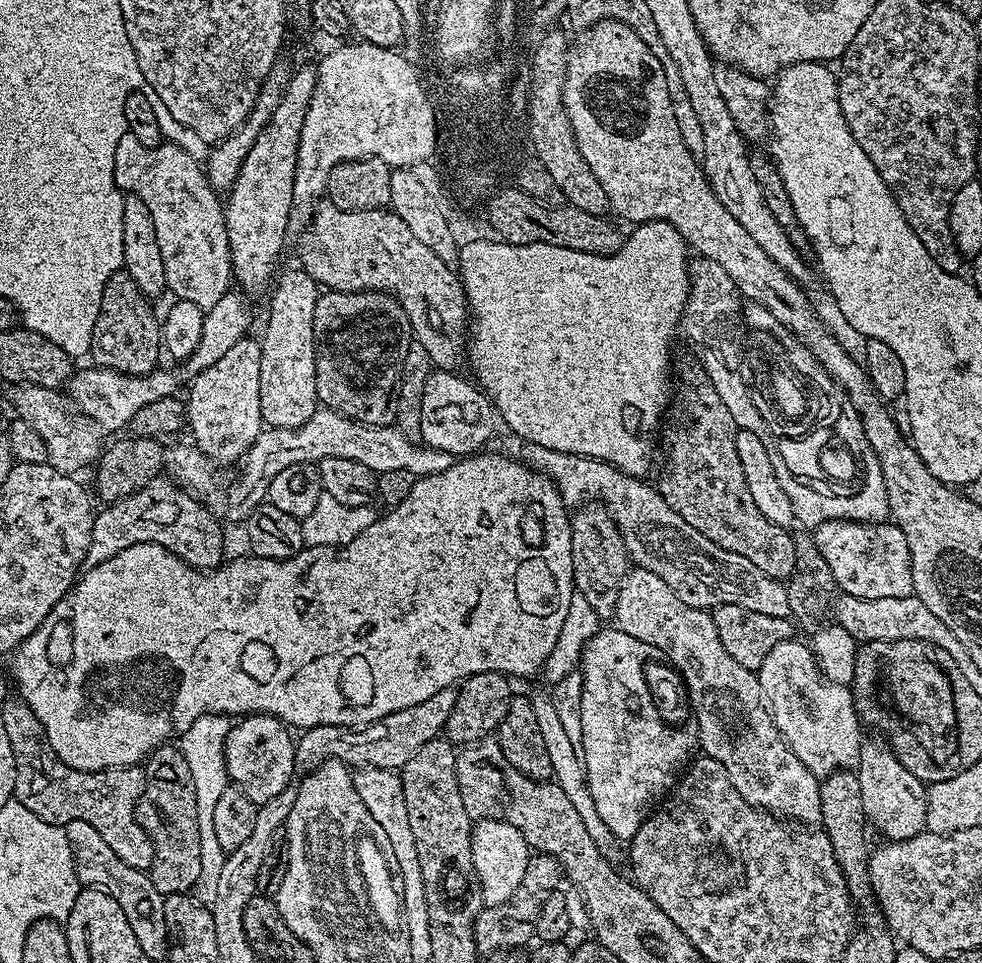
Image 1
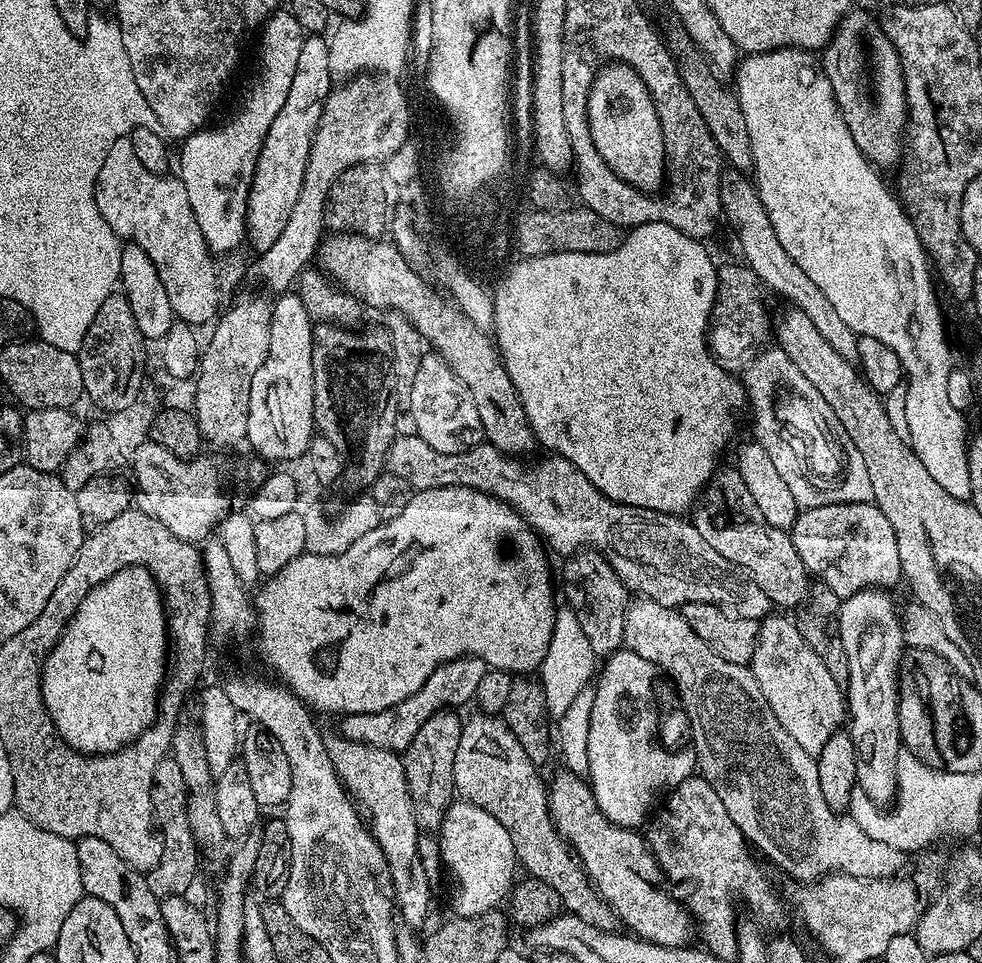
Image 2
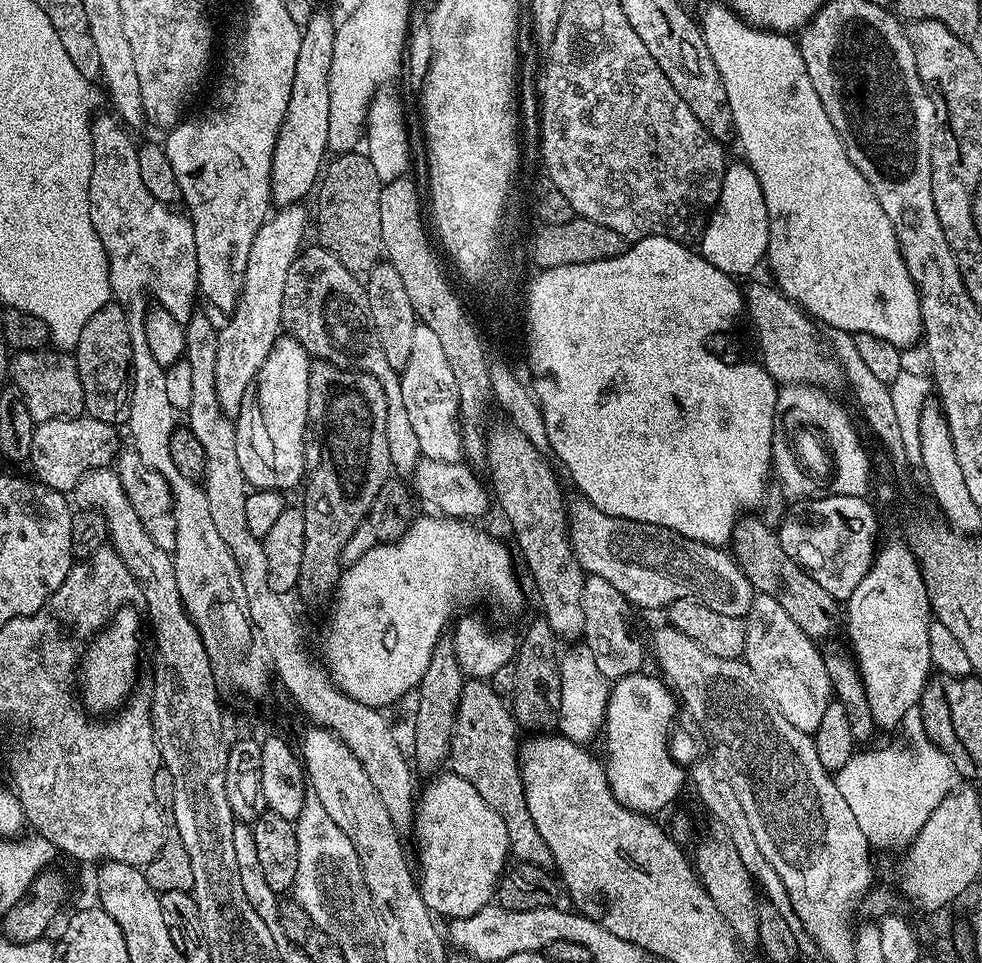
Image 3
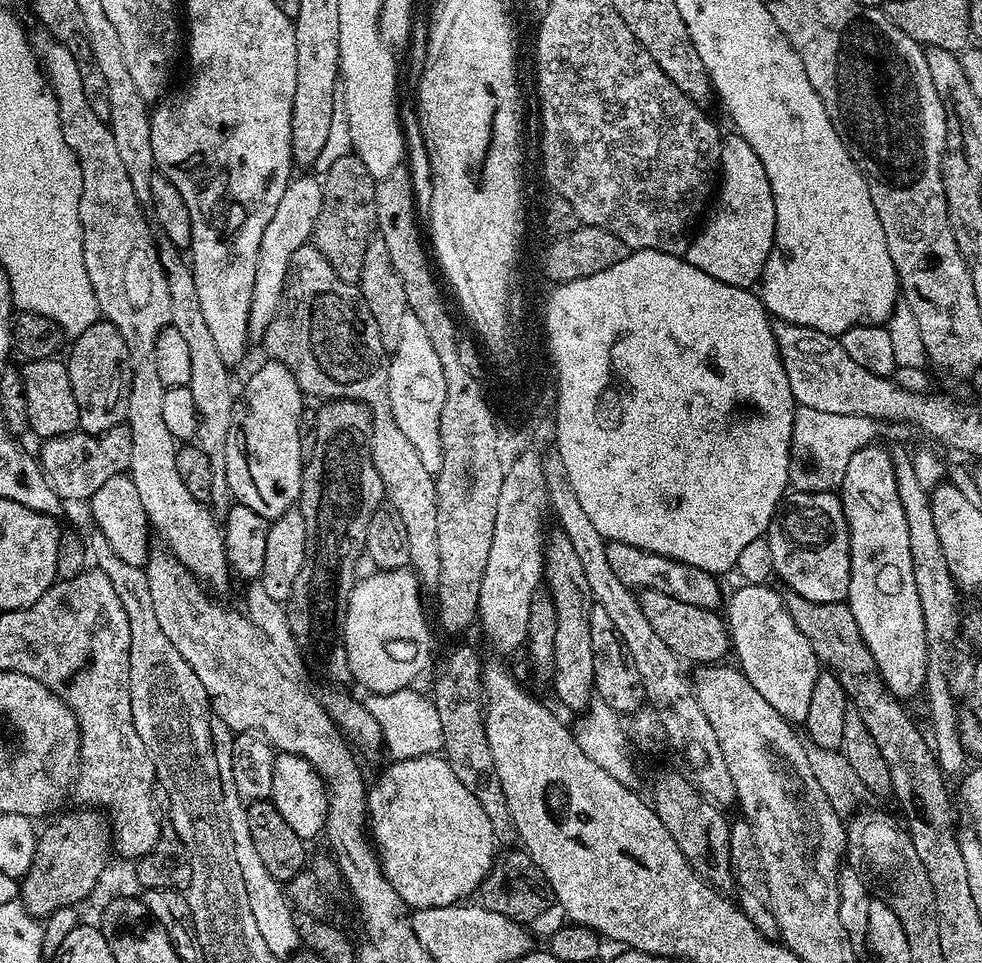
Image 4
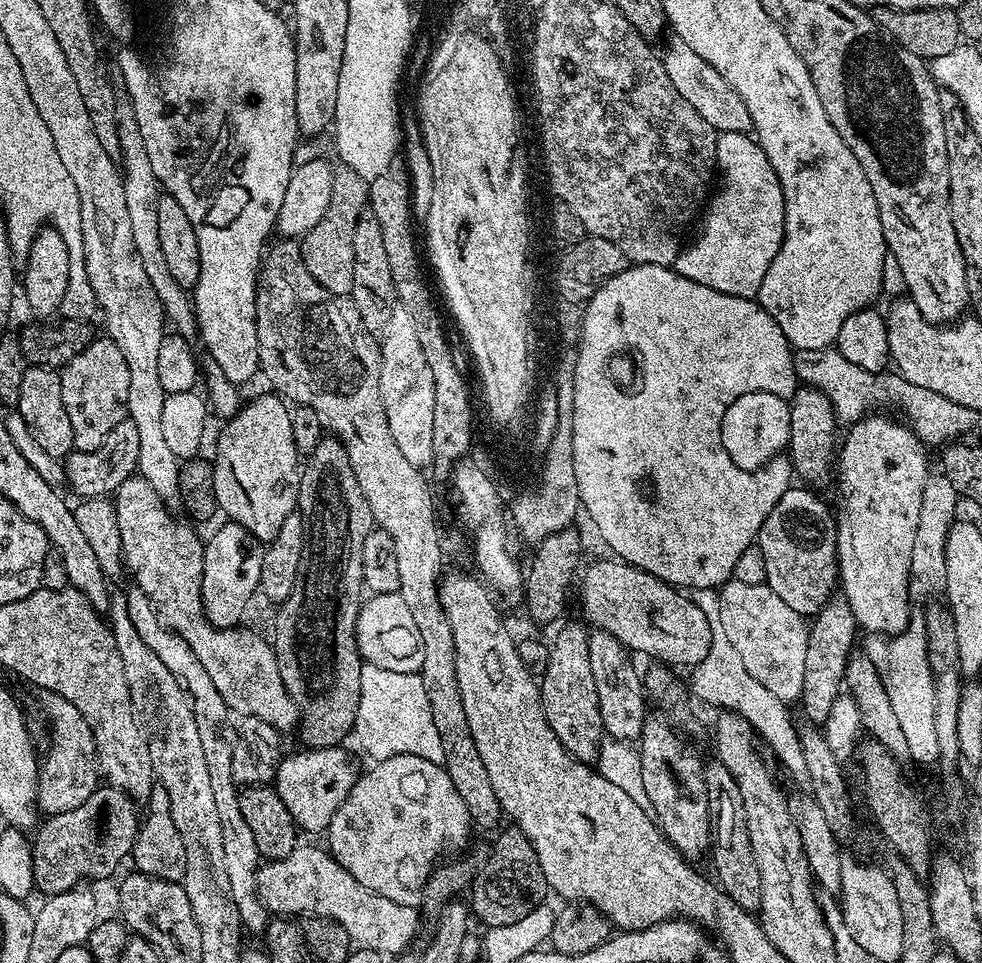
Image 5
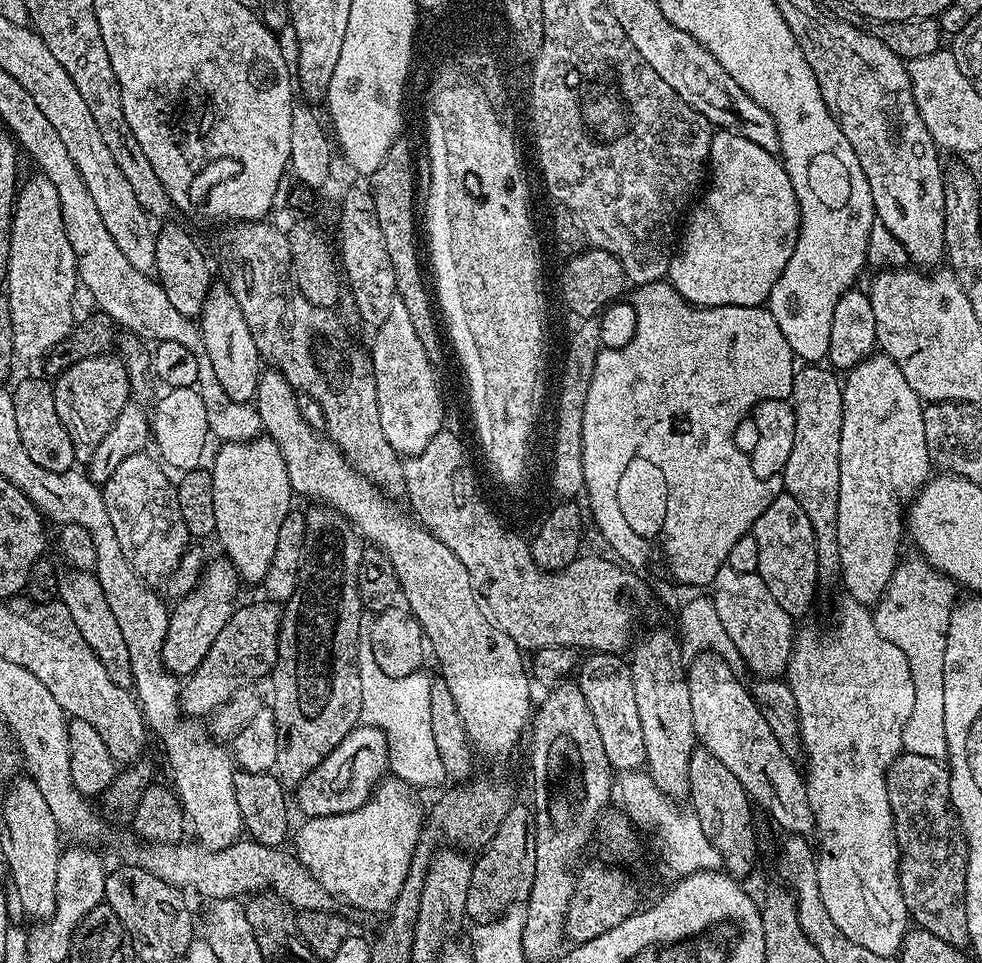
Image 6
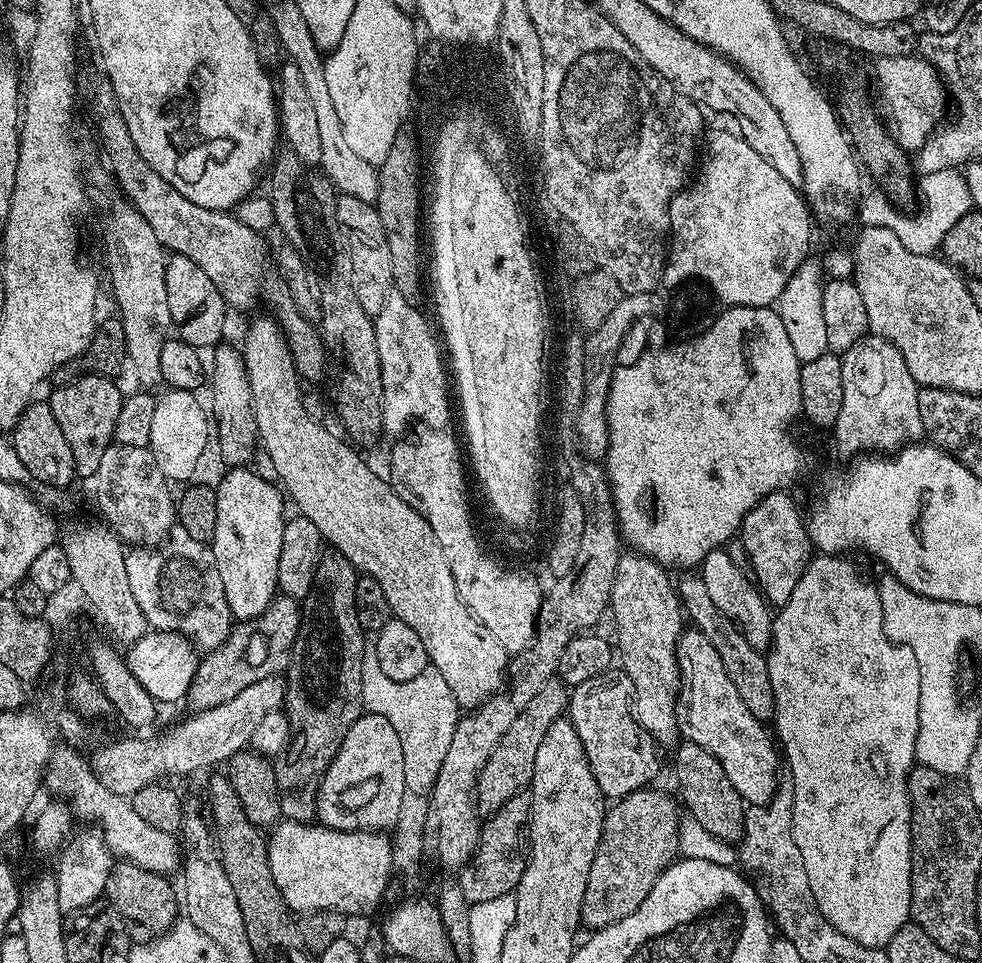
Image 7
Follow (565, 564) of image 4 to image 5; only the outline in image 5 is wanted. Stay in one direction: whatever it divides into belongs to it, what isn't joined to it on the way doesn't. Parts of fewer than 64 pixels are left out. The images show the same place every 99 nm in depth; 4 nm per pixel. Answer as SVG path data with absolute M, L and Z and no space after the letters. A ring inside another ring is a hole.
M559 625L560 633L550 640L548 661L543 675L539 677L540 701L550 730L562 742L562 746L575 760L591 765L597 759L605 739L602 714L598 710L598 690L594 690L594 674L590 674L589 625Z

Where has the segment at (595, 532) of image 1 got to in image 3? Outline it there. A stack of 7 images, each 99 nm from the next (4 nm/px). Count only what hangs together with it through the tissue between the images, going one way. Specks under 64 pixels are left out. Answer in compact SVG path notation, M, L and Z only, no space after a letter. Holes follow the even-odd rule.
M585 575L582 586L582 622L584 623L583 647L590 650L594 663L609 682L615 682L624 676L633 676L644 665L646 648L632 637L632 620L628 617L630 605L606 578Z

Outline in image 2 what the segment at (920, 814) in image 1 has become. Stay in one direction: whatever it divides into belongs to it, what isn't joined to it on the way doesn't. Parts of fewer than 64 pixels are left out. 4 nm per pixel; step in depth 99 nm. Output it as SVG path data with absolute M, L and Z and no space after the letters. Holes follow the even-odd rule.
M867 588L865 592L845 596L841 599L838 614L838 630L848 659L846 716L850 723L846 731L852 736L856 747L856 782L859 789L880 806L887 805L896 798L896 763L898 754L902 750L900 719L898 718L898 702L900 701L898 673L902 657L906 652L902 616L898 608L896 612L896 604L888 595L887 591Z

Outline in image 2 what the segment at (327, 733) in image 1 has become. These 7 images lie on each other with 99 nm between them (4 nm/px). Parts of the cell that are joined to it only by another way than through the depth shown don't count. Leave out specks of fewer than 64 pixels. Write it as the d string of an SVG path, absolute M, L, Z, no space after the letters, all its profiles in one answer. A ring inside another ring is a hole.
M460 656L458 659L447 660L435 668L430 678L423 683L415 694L386 710L376 712L360 712L346 714L341 717L340 734L352 741L362 741L376 745L379 748L388 748L398 754L408 748L418 734L422 722L426 722L434 713L469 702L475 697L482 678L488 671L487 665L477 656Z

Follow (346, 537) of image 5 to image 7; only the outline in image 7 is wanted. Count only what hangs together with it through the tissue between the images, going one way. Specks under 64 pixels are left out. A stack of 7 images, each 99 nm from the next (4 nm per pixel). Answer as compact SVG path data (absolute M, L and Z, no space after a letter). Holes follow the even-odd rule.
M335 550L321 551L320 560L316 563L314 578L312 579L312 589L304 595L300 610L300 629L298 636L294 638L294 650L290 654L290 662L286 669L286 683L284 686L284 706L283 711L288 716L288 721L292 727L292 737L288 740L288 746L275 757L274 767L276 770L276 785L280 795L280 814L284 820L298 820L301 822L312 822L317 819L316 815L316 795L321 788L320 779L324 777L324 771L329 768L330 762L335 756L340 755L342 742L347 740L350 726L354 726L361 719L362 713L362 662L364 661L364 645L366 643L366 632L360 627L358 613L355 608L355 586L358 579L356 567L350 563L341 552Z

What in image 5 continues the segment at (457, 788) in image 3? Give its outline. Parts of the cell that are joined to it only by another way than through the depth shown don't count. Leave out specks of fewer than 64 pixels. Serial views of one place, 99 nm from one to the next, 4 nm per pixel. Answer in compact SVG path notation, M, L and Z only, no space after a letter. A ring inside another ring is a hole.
M395 756L394 758L377 760L371 766L373 768L369 772L361 771L357 775L354 786L348 789L346 802L342 802L338 806L334 818L330 818L326 829L326 837L328 836L326 848L330 855L364 888L368 888L374 894L382 894L382 898L390 898L390 902L416 906L419 905L420 895L422 897L425 895L428 879L432 877L432 869L437 863L436 856L442 855L443 852L452 852L448 854L459 853L469 843L468 835L474 832L474 825L470 814L466 810L466 802L462 802L462 794L458 794L454 782L450 782L450 774L441 765L434 762L426 762L426 758L418 758L417 756Z

